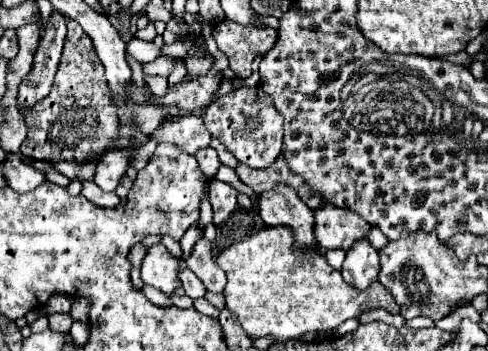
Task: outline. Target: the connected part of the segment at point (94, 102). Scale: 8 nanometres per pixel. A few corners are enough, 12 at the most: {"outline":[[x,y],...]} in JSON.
{"outline":[[73,19],[51,93],[29,109],[21,155],[93,181],[117,113]]}

